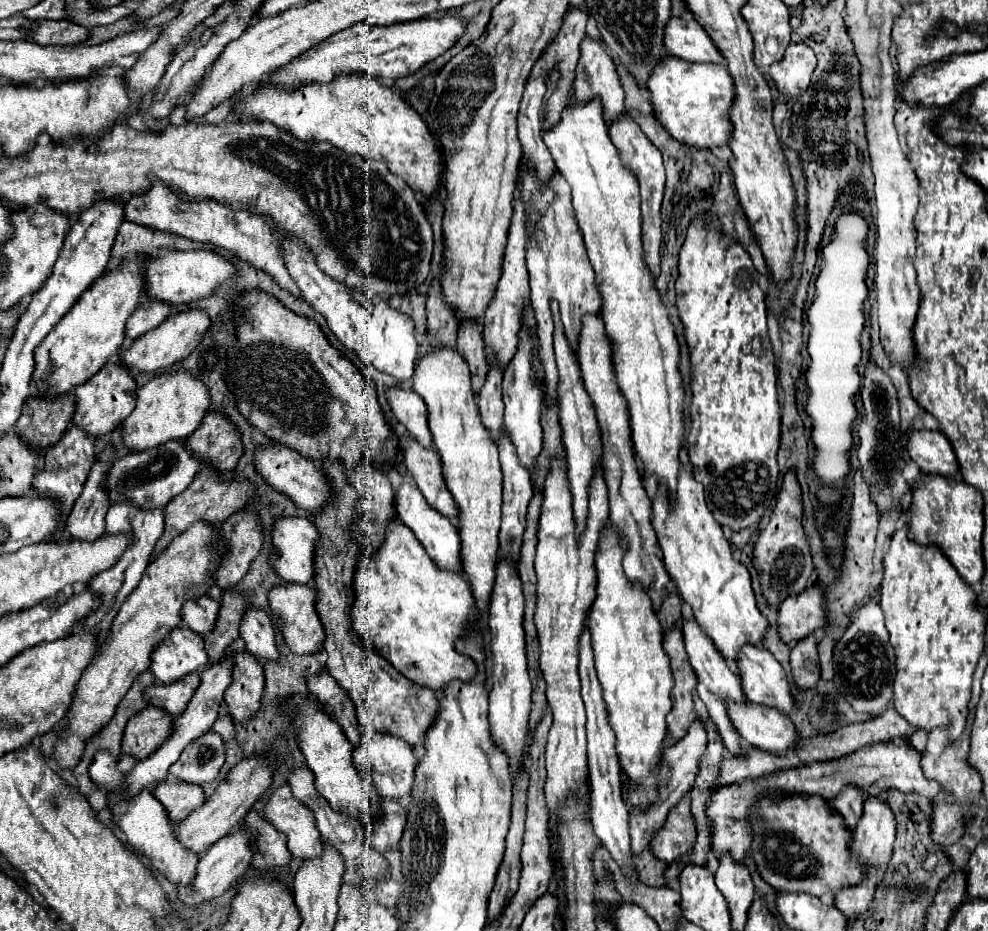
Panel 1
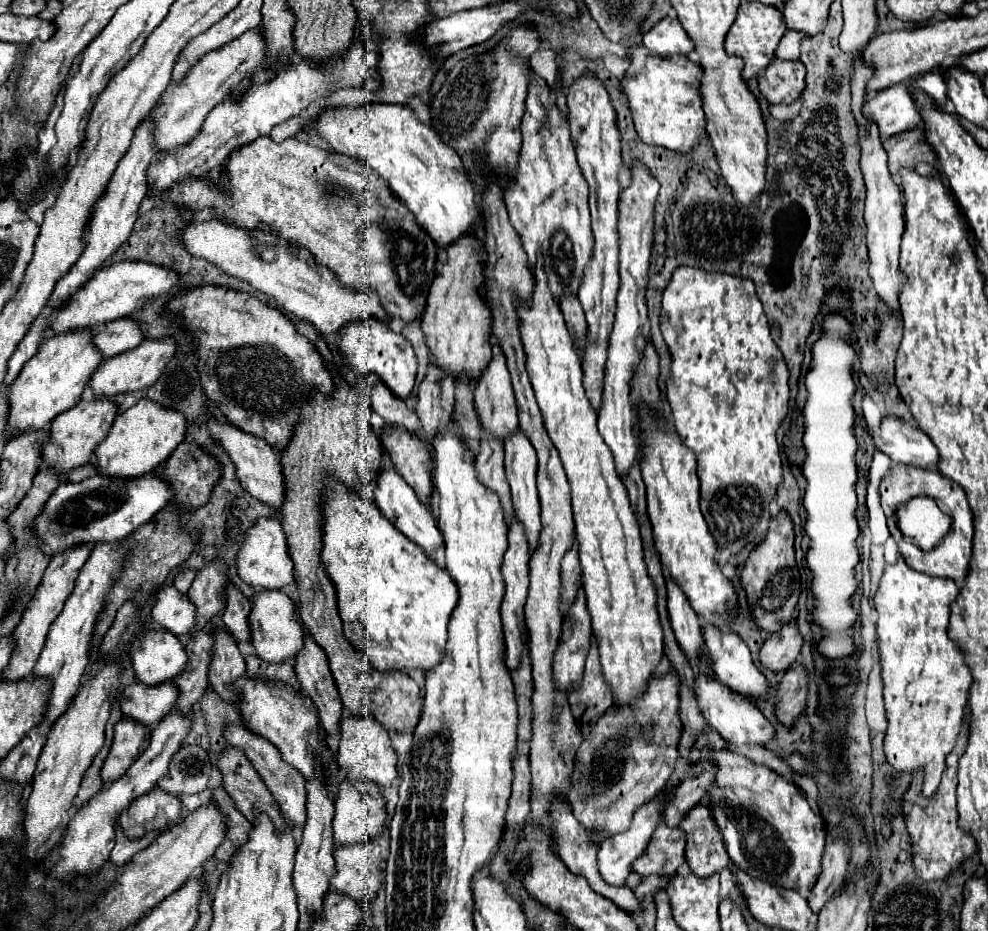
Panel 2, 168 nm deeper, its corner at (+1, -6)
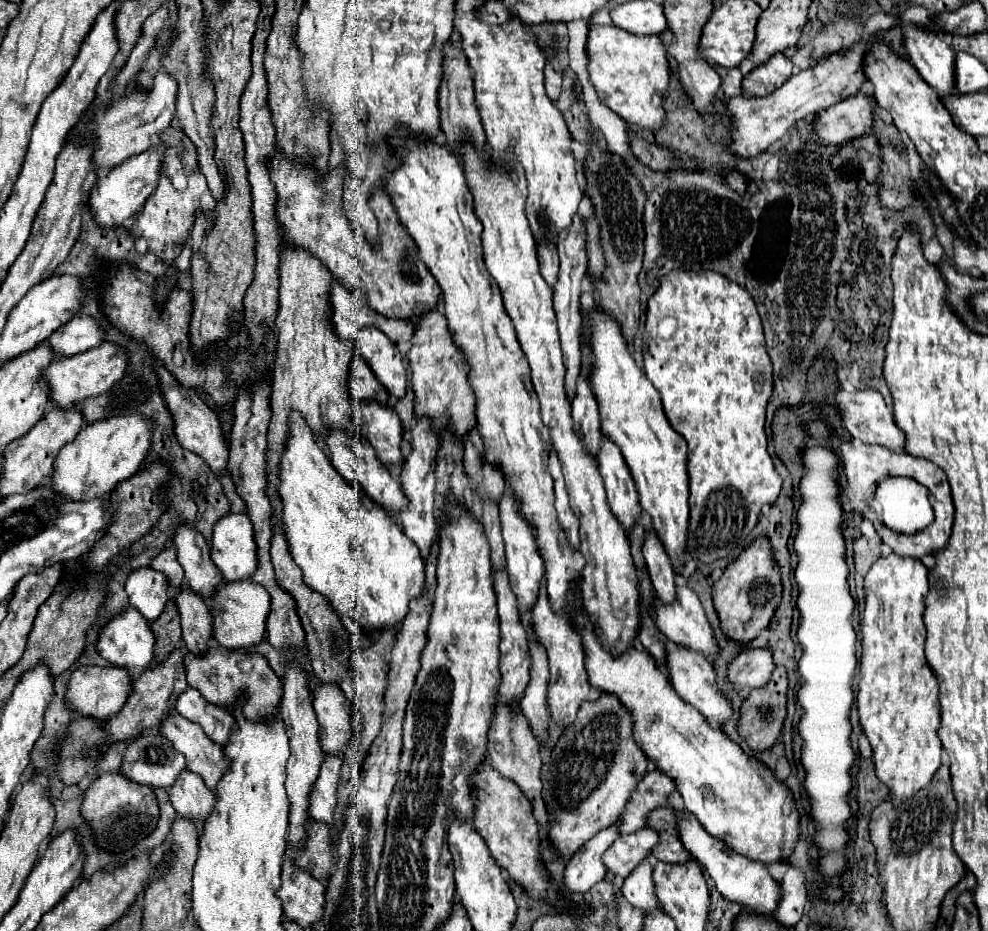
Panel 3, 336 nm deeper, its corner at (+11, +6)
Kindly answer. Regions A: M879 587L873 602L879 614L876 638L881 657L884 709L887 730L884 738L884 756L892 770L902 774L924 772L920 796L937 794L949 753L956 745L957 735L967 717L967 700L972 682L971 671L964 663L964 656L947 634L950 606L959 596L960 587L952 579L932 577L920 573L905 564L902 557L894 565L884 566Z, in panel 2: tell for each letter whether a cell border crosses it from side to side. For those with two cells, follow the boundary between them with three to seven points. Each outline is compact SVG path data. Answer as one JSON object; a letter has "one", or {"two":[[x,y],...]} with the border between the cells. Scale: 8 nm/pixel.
{"A":"one"}

